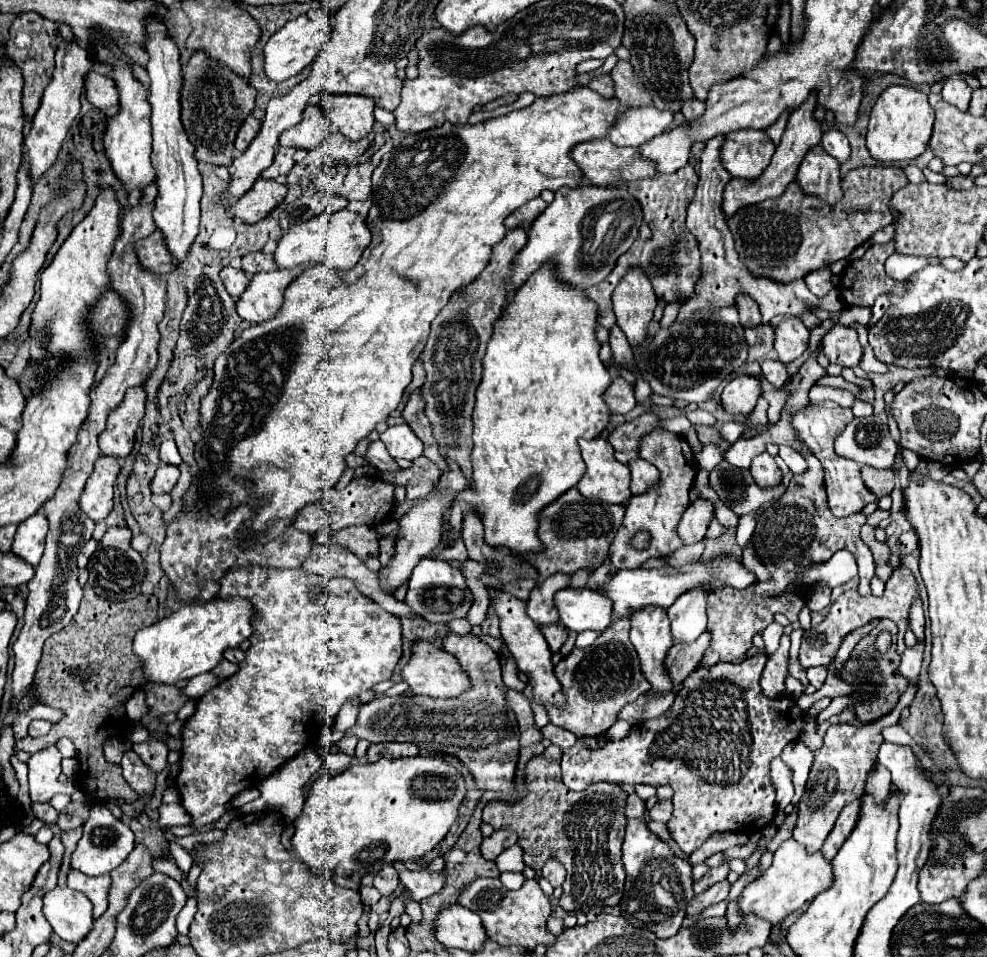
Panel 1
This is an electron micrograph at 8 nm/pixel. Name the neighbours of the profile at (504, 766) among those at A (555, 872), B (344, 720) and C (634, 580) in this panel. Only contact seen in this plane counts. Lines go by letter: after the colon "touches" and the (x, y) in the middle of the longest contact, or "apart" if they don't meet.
A: apart
B: touches (355, 721)
C: apart

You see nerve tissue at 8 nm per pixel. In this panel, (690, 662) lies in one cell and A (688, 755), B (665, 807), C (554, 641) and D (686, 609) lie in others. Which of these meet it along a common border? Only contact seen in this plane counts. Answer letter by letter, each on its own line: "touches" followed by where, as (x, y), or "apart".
A: touches (685, 678)
B: apart
C: apart
D: touches (692, 642)

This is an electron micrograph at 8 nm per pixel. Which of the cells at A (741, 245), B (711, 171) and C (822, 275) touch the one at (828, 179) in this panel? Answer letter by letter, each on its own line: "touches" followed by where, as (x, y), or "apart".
A: touches (817, 197)
B: apart
C: apart

